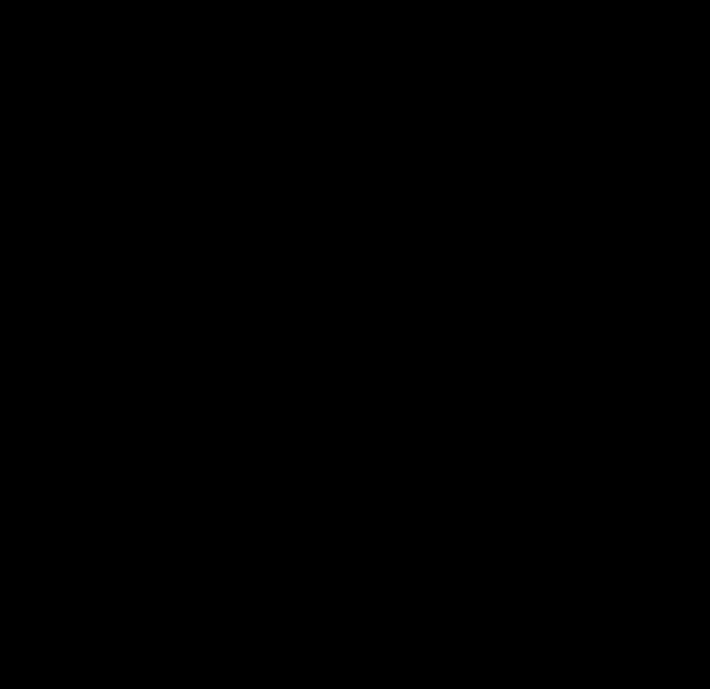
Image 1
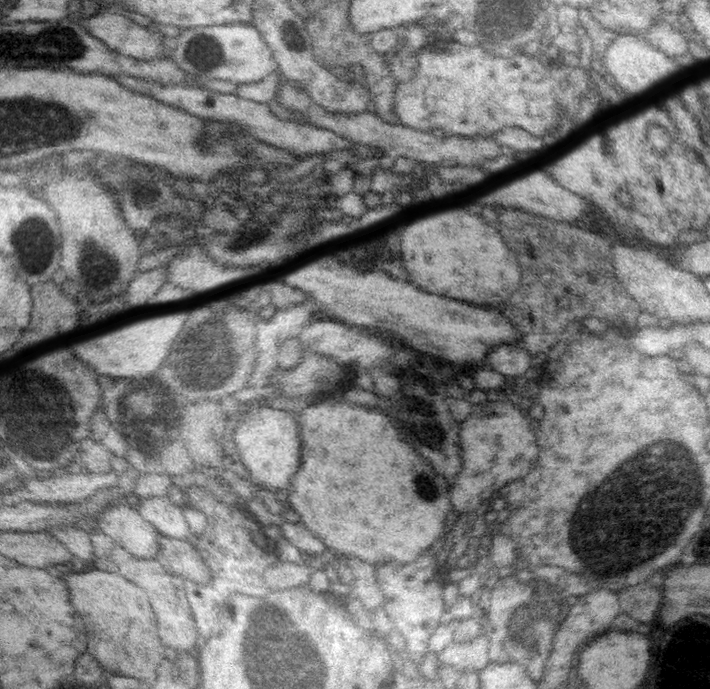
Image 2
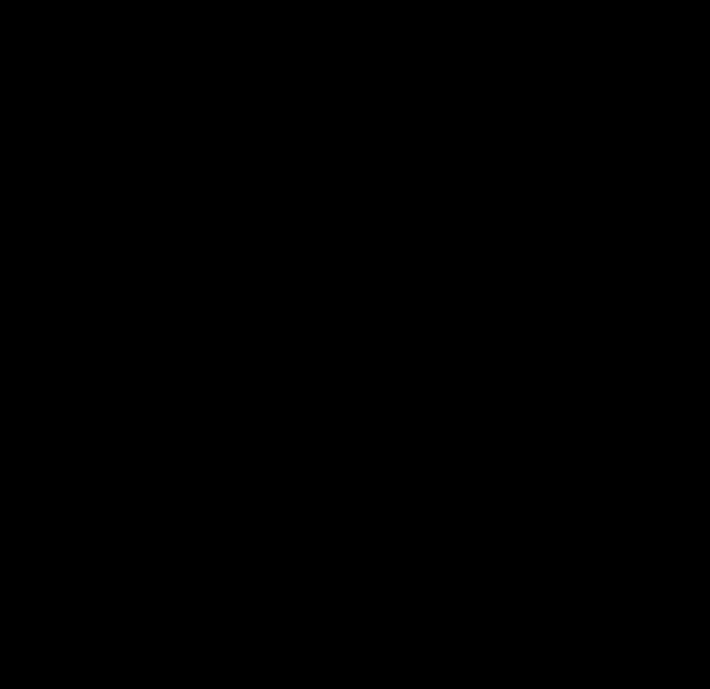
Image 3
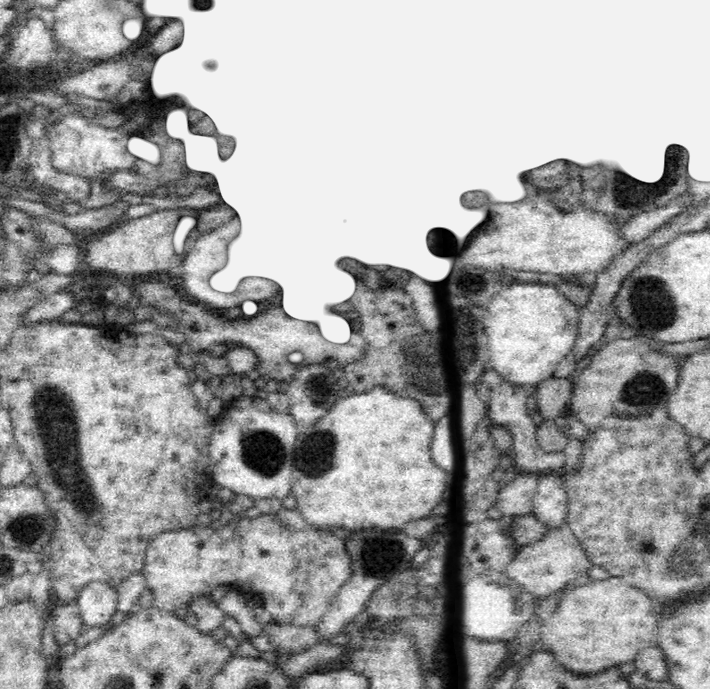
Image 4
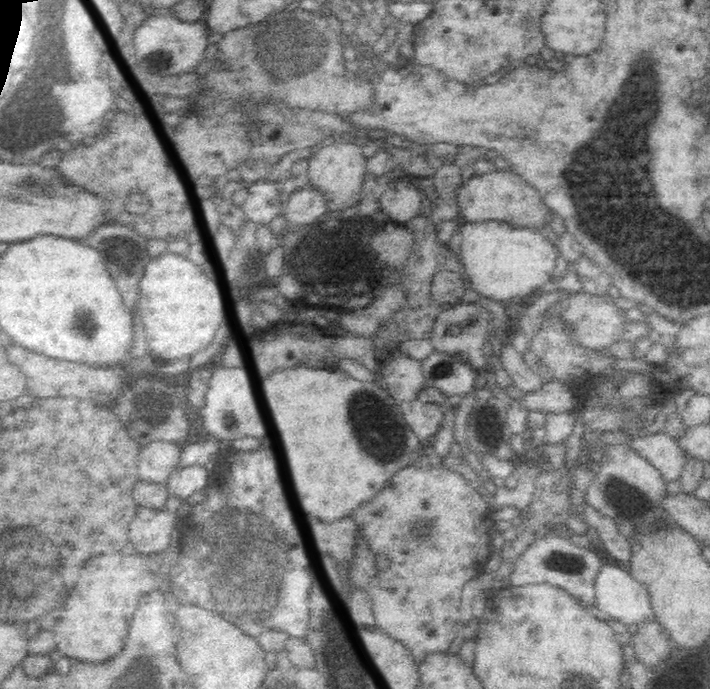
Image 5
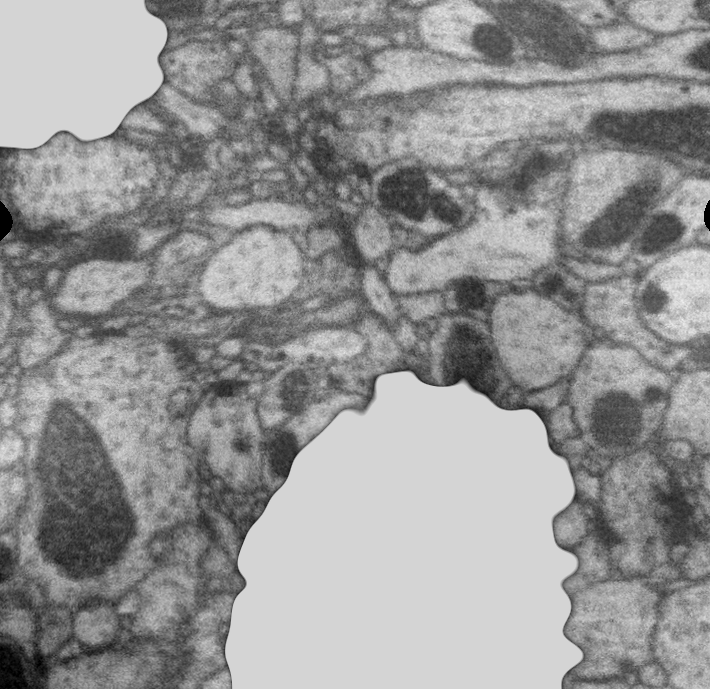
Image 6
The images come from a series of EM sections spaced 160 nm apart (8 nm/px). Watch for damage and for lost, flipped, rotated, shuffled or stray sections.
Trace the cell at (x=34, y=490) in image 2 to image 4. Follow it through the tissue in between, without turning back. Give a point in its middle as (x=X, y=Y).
(x=507, y=408)

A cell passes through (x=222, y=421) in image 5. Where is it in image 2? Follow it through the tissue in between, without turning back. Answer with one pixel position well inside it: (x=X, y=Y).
(x=268, y=442)

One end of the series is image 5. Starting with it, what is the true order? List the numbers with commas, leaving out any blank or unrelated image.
5, 4, 6, 2

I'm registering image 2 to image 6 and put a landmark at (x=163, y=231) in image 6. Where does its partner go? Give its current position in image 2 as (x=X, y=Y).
(x=544, y=198)

